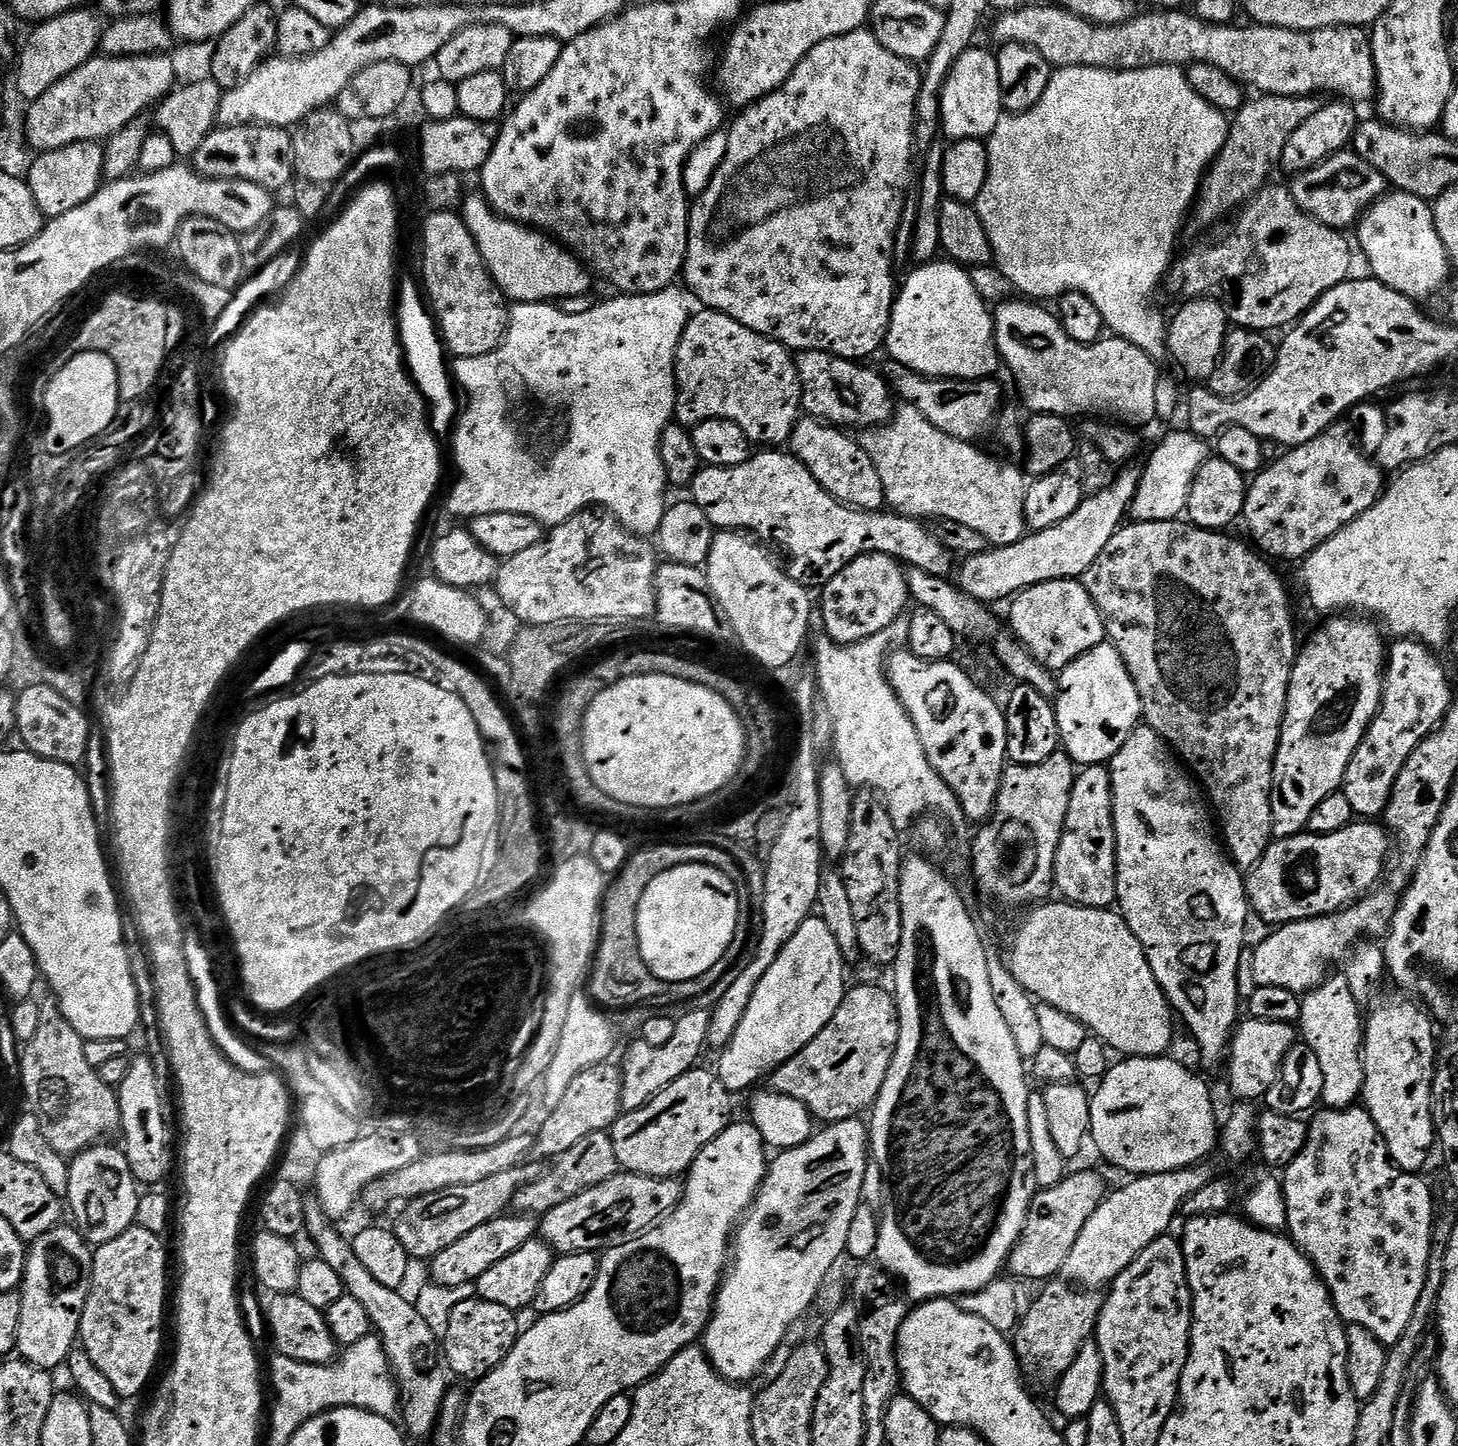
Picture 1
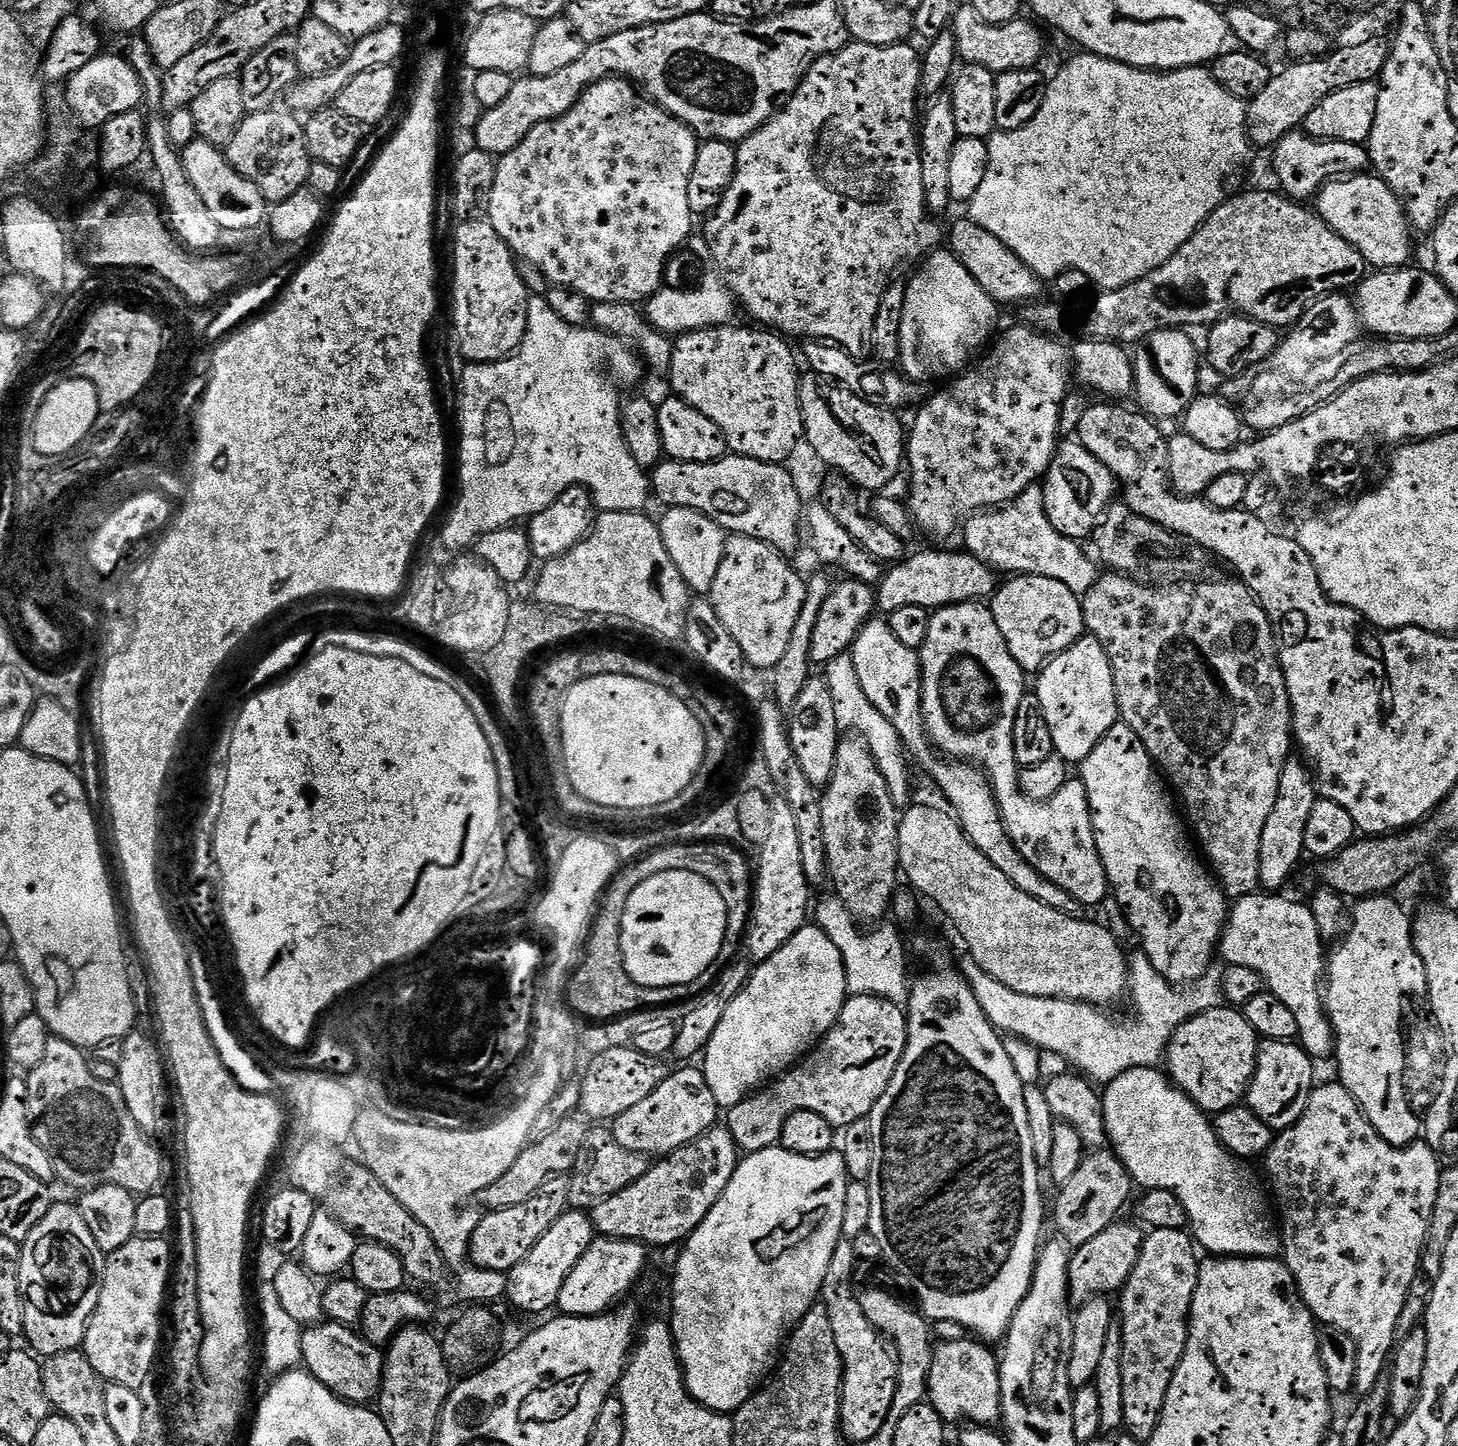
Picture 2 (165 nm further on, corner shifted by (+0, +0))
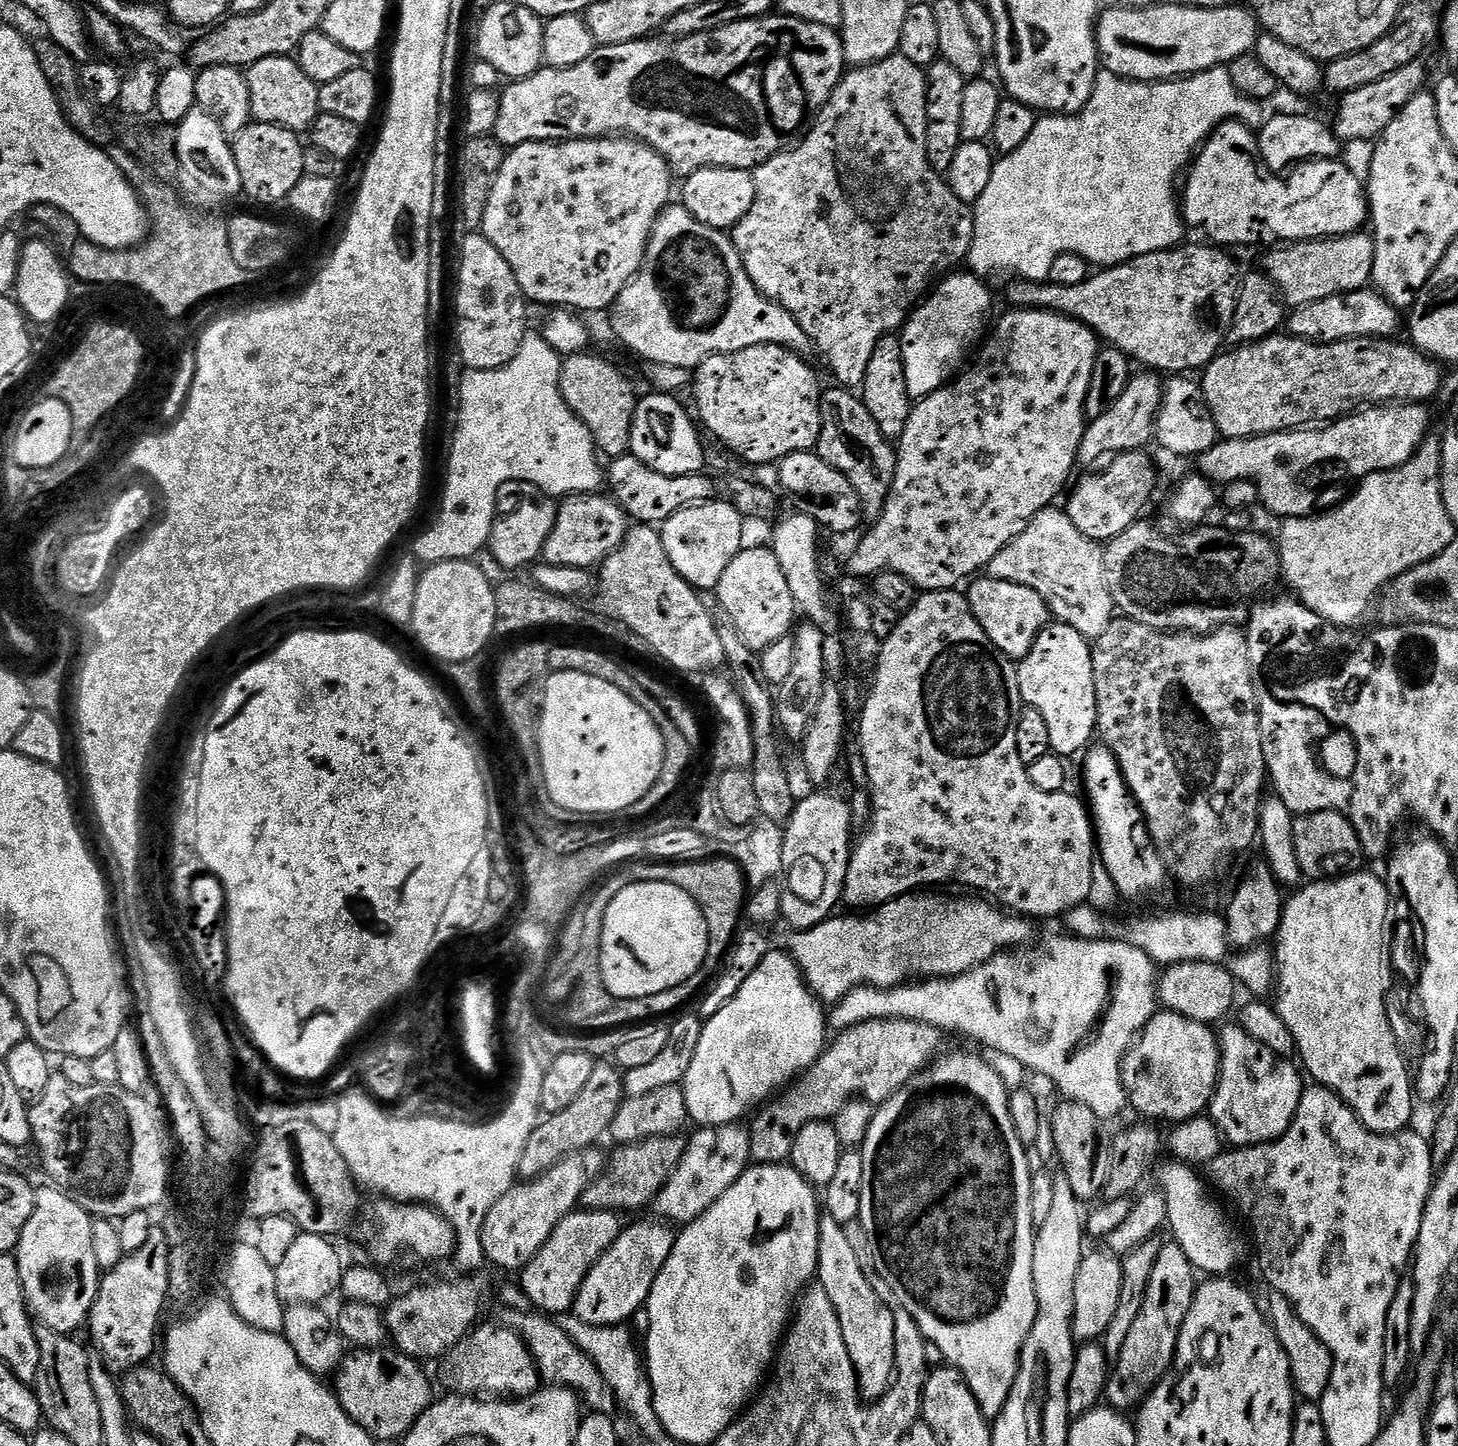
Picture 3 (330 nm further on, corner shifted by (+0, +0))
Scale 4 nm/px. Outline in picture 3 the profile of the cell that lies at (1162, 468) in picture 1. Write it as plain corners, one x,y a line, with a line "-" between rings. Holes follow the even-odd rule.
1397,402
1387,406
1368,406
1355,414
1342,416
1327,426
1309,426
1290,432
1271,432
1265,436
1251,436
1241,440
1217,439
1214,447
1198,458
1199,475
1217,486
1227,486
1239,480
1249,480
1260,488
1263,507
1268,507
1279,518
1311,516
1317,511
1316,495
1331,484
1347,480
1359,482
1375,472
1401,468
1420,449
1430,435
1432,416
1423,403

